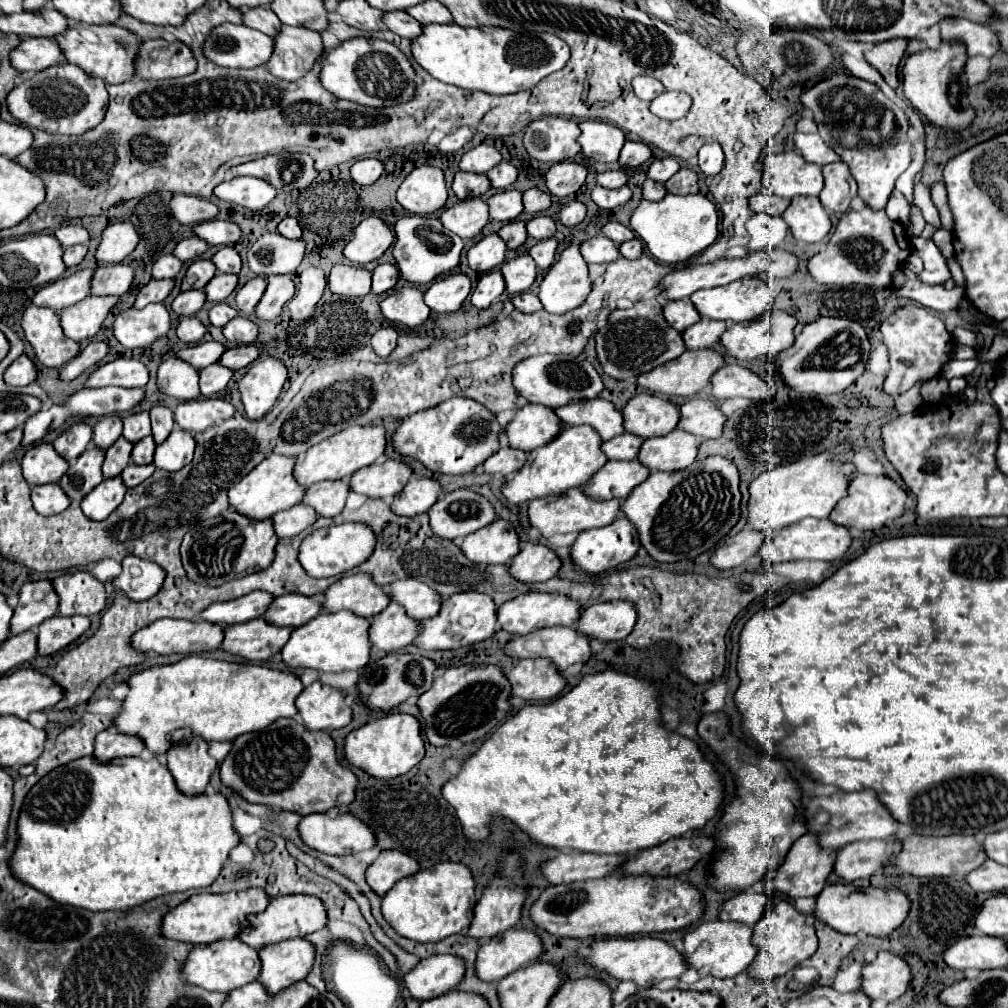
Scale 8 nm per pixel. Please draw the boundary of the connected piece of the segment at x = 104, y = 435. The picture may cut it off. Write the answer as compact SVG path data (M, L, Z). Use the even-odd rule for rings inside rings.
M110 414L110 416L102 416L96 426L94 426L94 444L98 448L110 448L118 436L122 434L122 418L118 414Z

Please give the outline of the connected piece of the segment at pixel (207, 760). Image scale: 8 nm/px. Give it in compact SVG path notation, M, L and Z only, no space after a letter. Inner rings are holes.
M192 730L172 732L168 770L184 794L204 792L216 766L218 762L208 754L208 742L204 738L194 736Z

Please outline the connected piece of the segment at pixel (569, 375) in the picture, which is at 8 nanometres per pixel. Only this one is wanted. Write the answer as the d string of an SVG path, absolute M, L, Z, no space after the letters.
M564 354L530 356L528 360L516 364L512 378L514 378L514 388L528 402L544 404L550 408L560 408L564 404L570 404L582 398L596 398L604 388L598 372L592 368L590 362L586 360L578 362L574 356L564 356Z

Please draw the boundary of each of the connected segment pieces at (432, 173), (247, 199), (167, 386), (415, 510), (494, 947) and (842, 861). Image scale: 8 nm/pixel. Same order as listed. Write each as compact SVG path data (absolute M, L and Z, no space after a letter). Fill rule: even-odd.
M434 166L414 168L398 188L398 202L418 216L432 214L446 204L448 190L444 172Z
M240 176L218 184L214 194L224 202L232 202L248 210L262 210L276 198L276 188L272 188L266 180Z
M168 358L158 368L158 388L160 392L174 396L178 400L194 400L200 398L200 386L198 386L198 370L190 366L182 358Z
M412 478L400 494L394 496L392 502L392 512L398 516L414 518L422 512L428 512L436 502L442 492L442 486L434 478Z
M510 928L486 940L478 950L476 972L486 982L498 982L542 954L542 938L526 928Z
M856 840L836 852L834 872L846 882L868 878L884 868L888 858L900 854L902 840Z

